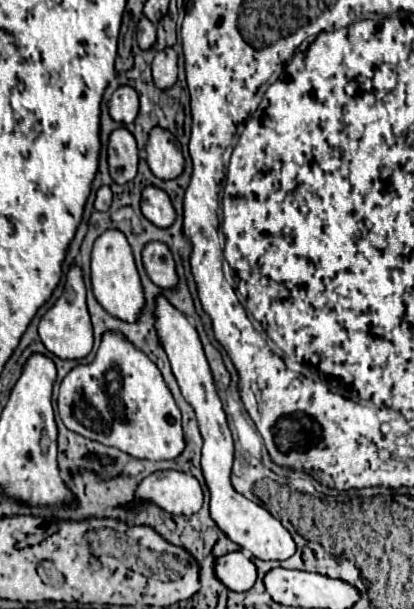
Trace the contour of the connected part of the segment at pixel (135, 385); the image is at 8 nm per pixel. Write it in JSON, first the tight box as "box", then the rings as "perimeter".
{"box":[58,331,184,461],"perimeter":[[[104,331],[94,361],[86,365],[82,363],[76,365],[64,377],[60,385],[60,395],[58,395],[58,411],[60,411],[64,425],[70,431],[76,431],[104,445],[118,447],[120,451],[126,451],[128,455],[138,457],[138,459],[152,459],[152,461],[174,459],[184,449],[180,411],[158,367],[118,331]]]}

